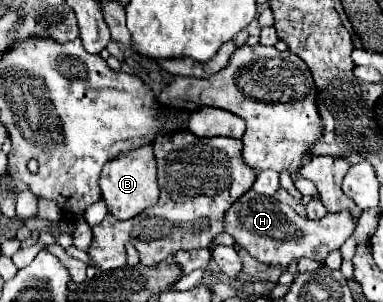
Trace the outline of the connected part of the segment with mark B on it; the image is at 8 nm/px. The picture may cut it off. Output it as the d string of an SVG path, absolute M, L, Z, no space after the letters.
M143 146L143 148L137 148L135 152L129 152L127 156L119 156L119 160L111 160L111 164L107 164L101 172L99 186L101 186L103 200L107 204L107 212L117 220L129 220L141 214L145 208L153 206L159 200L153 148Z

